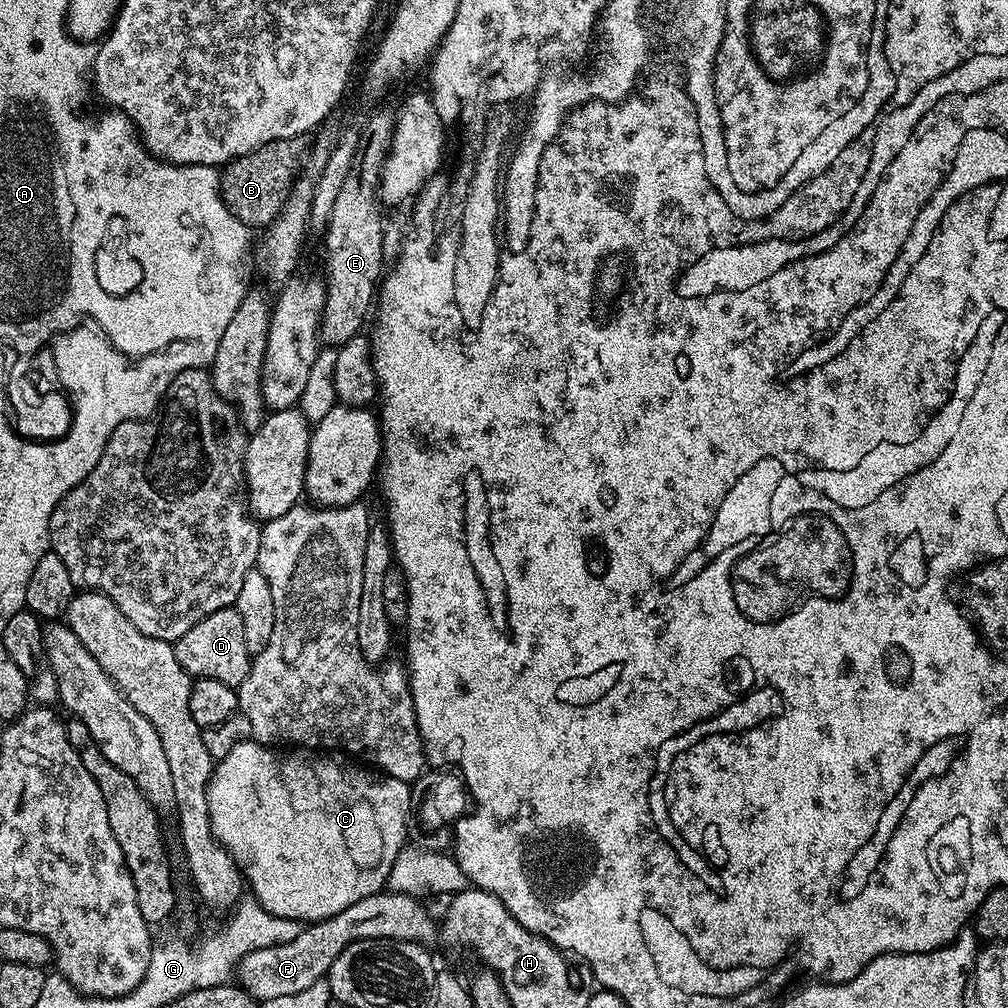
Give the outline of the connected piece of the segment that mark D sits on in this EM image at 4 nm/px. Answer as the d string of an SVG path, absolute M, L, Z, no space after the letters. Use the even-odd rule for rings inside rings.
M234 606L208 615L175 641L173 648L178 664L193 678L214 678L238 688L251 668L252 656L247 652L244 624Z

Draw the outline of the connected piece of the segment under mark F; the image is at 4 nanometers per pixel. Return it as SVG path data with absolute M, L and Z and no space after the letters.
M387 890L362 898L362 902L346 906L346 910L334 914L334 918L309 923L300 936L290 942L246 954L236 966L235 979L257 1002L263 1002L299 994L314 982L325 979L330 966L334 966L334 958L359 940L408 940L412 944L432 946L438 940L438 924L432 921L424 906L413 896Z

